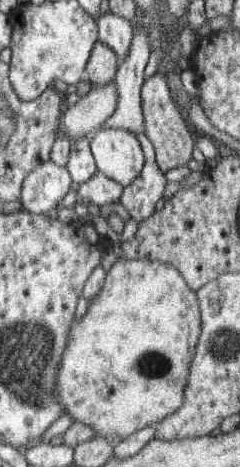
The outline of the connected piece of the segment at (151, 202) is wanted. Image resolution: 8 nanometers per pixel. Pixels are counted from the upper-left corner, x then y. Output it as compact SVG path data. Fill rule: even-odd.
M143 133L135 134L146 154L146 165L141 175L132 184L122 190L120 202L138 222L148 219L156 211L158 201L166 188L166 175L157 165L155 151Z

